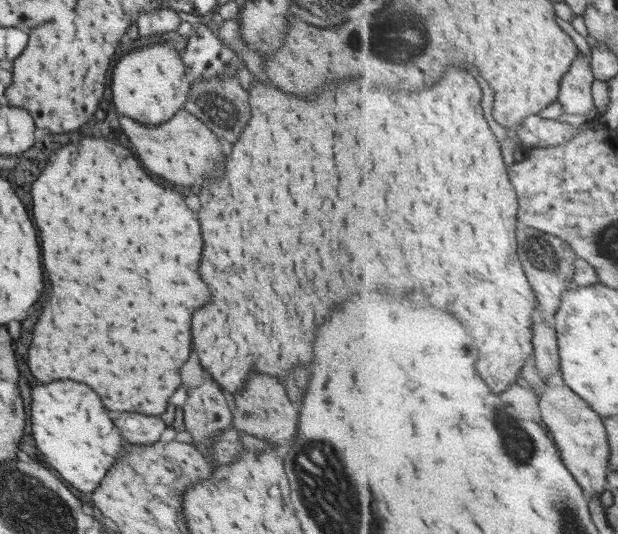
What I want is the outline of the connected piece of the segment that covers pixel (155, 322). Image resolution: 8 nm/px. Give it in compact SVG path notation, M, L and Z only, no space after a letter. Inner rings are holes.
M83 138L77 144L65 144L57 148L45 168L37 174L33 186L31 186L31 216L33 224L37 228L39 236L39 248L41 248L41 264L45 272L45 280L53 286L49 286L49 292L45 296L41 314L33 326L31 342L27 350L27 366L31 374L39 382L51 382L51 380L75 380L87 384L101 400L101 404L107 410L119 410L119 412L139 412L139 414L161 414L167 406L169 394L179 386L179 368L187 360L189 350L189 320L193 310L201 308L205 302L209 302L207 286L197 276L197 264L201 256L201 238L199 238L199 226L193 218L191 210L183 204L183 198L163 186L157 184L151 176L143 172L139 162L131 156L129 150L121 148L115 142L103 140L103 138ZM71 166L79 166L81 172L73 172Z

